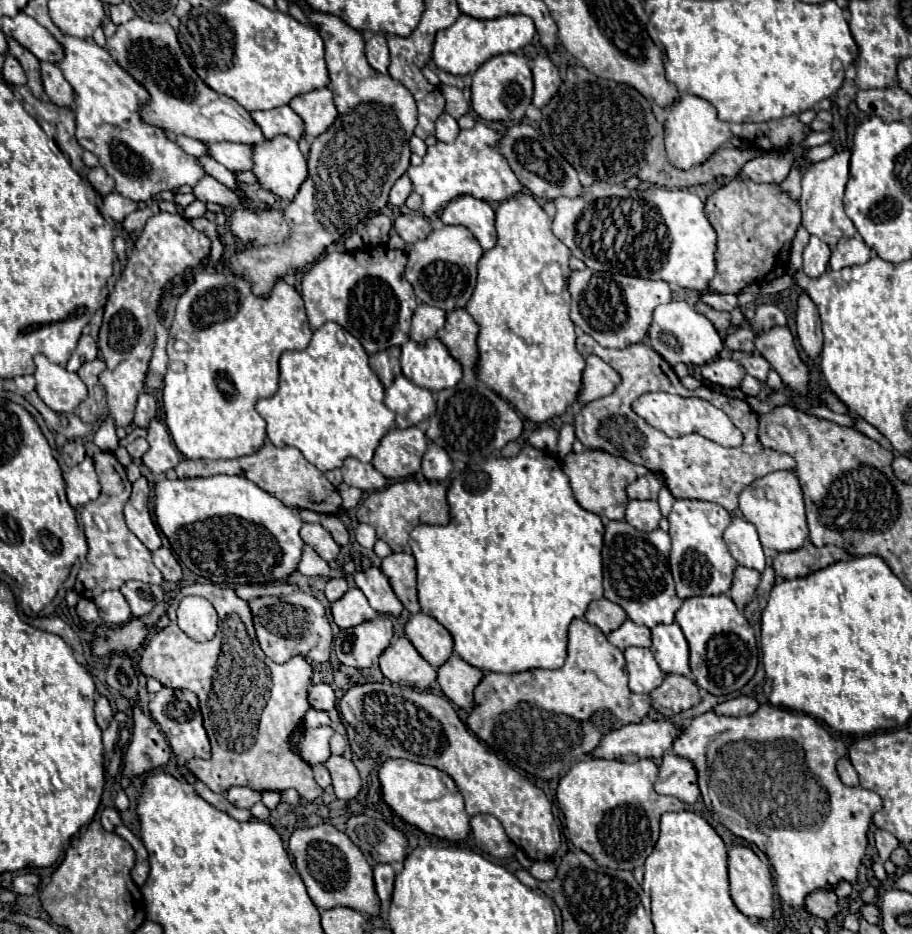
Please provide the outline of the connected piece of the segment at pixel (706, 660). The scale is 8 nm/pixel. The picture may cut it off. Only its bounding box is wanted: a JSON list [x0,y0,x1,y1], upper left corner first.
[676,595,758,695]

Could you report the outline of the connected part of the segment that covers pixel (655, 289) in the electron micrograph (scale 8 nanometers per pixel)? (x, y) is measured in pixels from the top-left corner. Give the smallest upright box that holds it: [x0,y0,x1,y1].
[568,269,672,349]

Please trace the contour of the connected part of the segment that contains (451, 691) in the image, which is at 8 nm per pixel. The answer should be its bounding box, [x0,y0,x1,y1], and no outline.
[436,655,482,709]

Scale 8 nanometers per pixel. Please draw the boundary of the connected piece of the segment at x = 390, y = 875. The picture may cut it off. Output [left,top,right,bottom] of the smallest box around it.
[374,863,394,903]

